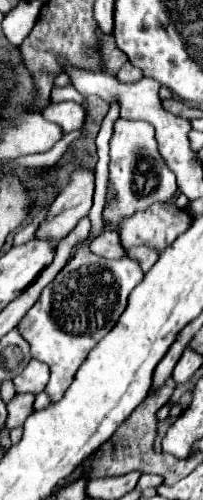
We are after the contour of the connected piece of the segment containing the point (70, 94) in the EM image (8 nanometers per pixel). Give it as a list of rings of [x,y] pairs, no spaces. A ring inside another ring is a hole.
[[[72,85],[65,87],[53,87],[51,90],[51,100],[52,102],[61,102],[67,100],[73,100],[83,106],[85,113],[87,115],[87,102],[86,98],[81,95]]]

